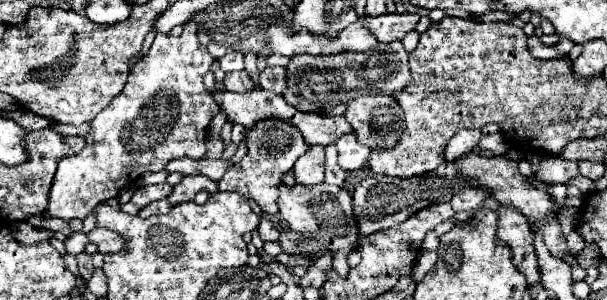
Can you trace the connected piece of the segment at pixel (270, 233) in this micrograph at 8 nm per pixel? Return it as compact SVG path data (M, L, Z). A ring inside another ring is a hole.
M266 218L260 220L258 234L260 234L260 238L262 238L264 242L268 242L268 240L278 240L278 236L280 236L280 232L276 230L276 226L274 226L270 220L266 220Z

